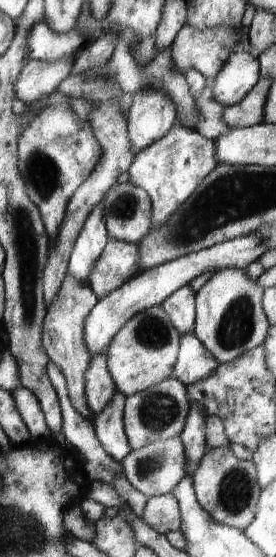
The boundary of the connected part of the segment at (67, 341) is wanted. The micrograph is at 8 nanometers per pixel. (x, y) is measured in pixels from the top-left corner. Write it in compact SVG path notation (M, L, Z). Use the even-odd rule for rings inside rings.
M69 269L60 295L51 304L48 304L44 338L44 345L49 351L50 357L62 368L67 377L73 405L90 421L94 421L96 415L94 415L86 397L86 382L87 369L94 357L87 342L86 324L88 316L94 311L100 300L91 284L79 280Z

